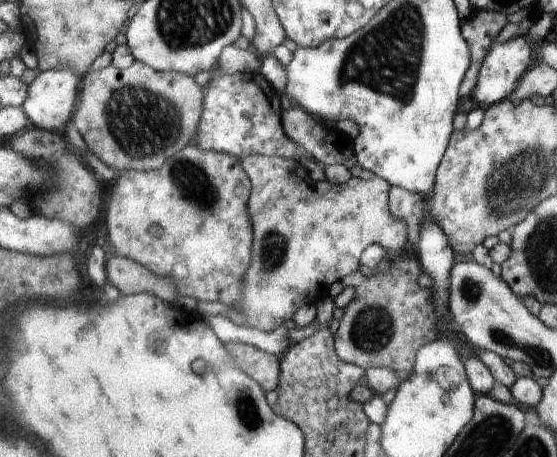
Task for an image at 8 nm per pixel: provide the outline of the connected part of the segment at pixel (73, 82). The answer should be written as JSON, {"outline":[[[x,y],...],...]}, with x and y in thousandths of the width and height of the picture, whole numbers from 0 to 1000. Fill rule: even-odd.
{"outline":[[[126,151],[74,155],[68,171],[54,186],[50,214],[41,232],[54,267],[65,278],[88,287],[111,287],[122,267],[129,269],[147,199],[144,173],[145,168]]]}

